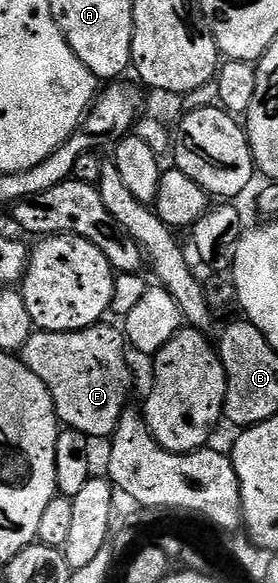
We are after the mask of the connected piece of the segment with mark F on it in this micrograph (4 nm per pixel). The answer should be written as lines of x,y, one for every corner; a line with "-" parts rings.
108,324
91,325
77,333
36,331
22,350
24,366
46,383
61,426
82,431
89,439
111,438
126,408
124,396
132,385
123,332

